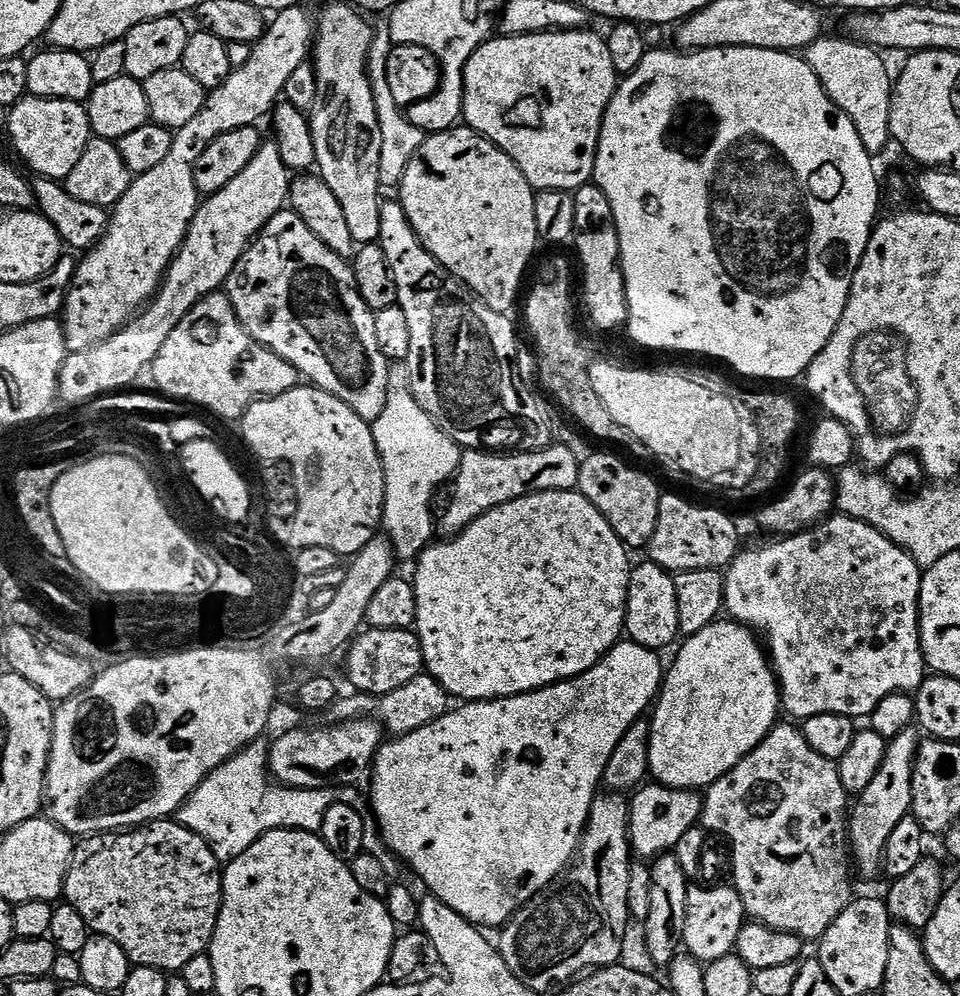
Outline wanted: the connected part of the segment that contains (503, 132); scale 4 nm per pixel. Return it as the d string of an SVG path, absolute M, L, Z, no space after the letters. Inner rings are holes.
M575 28L569 32L539 32L529 36L501 35L499 38L487 40L478 50L474 50L474 54L464 67L463 123L474 129L480 136L485 136L494 146L501 148L518 166L518 170L522 170L522 174L526 174L526 182L530 182L532 188L542 192L562 190L563 192L575 193L577 188L593 179L596 171L600 131L604 125L604 115L610 106L612 95L616 93L618 87L618 74L614 70L614 62L610 59L607 39L592 31Z

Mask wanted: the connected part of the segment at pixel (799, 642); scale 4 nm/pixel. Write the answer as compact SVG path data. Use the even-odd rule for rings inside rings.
M833 514L828 517L827 520L819 523L814 528L808 529L806 532L800 532L797 536L781 536L779 538L769 539L769 544L756 544L753 548L745 547L743 550L737 552L736 556L732 560L732 563L728 565L724 572L724 606L729 616L735 623L743 624L746 628L751 628L753 632L757 634L763 634L765 632L768 635L768 644L766 640L766 652L770 657L770 663L773 672L776 673L776 679L780 681L780 703L785 713L789 712L792 717L797 721L803 722L814 718L814 714L842 714L843 716L850 716L853 718L871 717L872 711L878 706L878 702L882 702L882 698L890 698L890 694L895 692L903 692L905 694L915 693L916 689L920 687L920 683L924 681L926 675L926 665L924 663L924 651L920 645L920 577L922 575L922 569L919 564L914 562L914 558L904 548L900 548L890 538L886 538L886 534L882 534L878 530L874 530L874 526L870 526L866 522L858 522L854 518L843 514Z

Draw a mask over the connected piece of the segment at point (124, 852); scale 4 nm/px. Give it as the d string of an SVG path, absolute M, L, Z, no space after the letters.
M172 818L153 820L151 824L141 824L140 827L131 830L93 834L81 839L72 849L72 861L64 879L63 899L70 906L74 906L74 910L78 910L78 914L82 914L82 918L86 918L89 933L110 938L110 942L118 942L118 946L122 946L122 950L126 950L129 961L133 965L141 968L157 968L165 974L179 973L181 968L195 956L205 955L209 951L223 897L222 861L212 853L212 847L205 840L198 838L198 834L194 834Z

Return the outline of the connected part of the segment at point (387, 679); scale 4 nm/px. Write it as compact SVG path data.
M368 628L357 635L347 652L349 682L356 687L353 689L357 693L367 694L373 698L390 694L390 690L398 690L398 686L406 686L410 678L425 671L420 639L412 630Z

